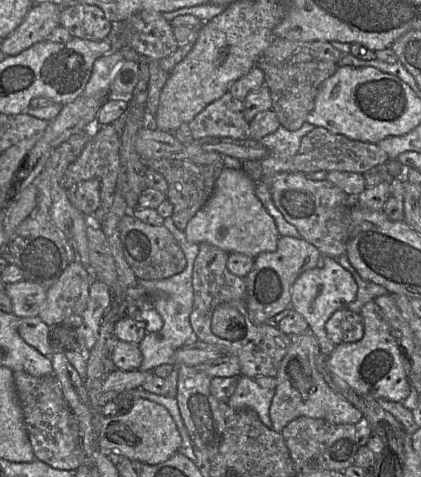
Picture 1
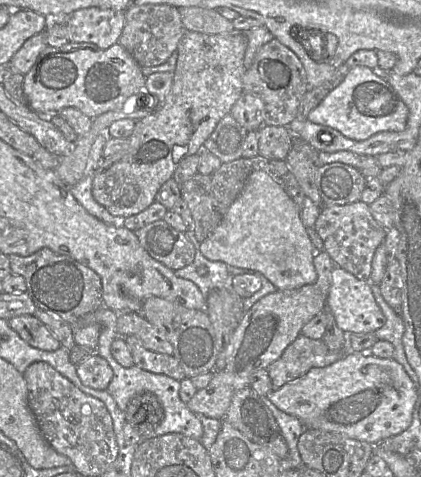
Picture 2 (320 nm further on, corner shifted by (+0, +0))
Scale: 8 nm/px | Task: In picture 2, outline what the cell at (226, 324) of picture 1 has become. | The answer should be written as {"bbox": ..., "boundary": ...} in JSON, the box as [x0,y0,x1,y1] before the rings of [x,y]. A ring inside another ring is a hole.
{"bbox":[187,250,336,420],"boundary":[[[325,250],[316,251],[313,264],[317,272],[317,280],[313,284],[292,290],[276,290],[259,299],[243,314],[227,346],[225,367],[220,371],[213,371],[210,383],[197,390],[187,403],[193,413],[217,420],[225,419],[234,393],[250,387],[252,374],[266,369],[276,361],[301,334],[302,327],[324,310],[331,287],[332,271],[336,265]]]}

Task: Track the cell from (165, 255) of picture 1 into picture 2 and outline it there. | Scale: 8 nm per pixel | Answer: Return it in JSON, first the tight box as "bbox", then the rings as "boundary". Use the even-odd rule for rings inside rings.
{"bbox":[133,220,195,271],"boundary":[[[164,220],[155,221],[133,232],[153,259],[174,271],[194,261],[195,247],[185,232],[176,230]]]}

